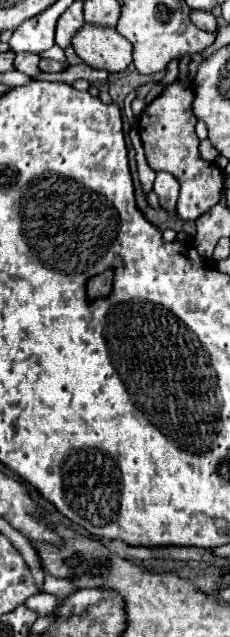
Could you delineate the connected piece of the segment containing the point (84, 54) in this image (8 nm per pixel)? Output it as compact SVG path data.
M84 25L72 39L78 57L92 69L124 71L132 63L132 43L116 29Z

